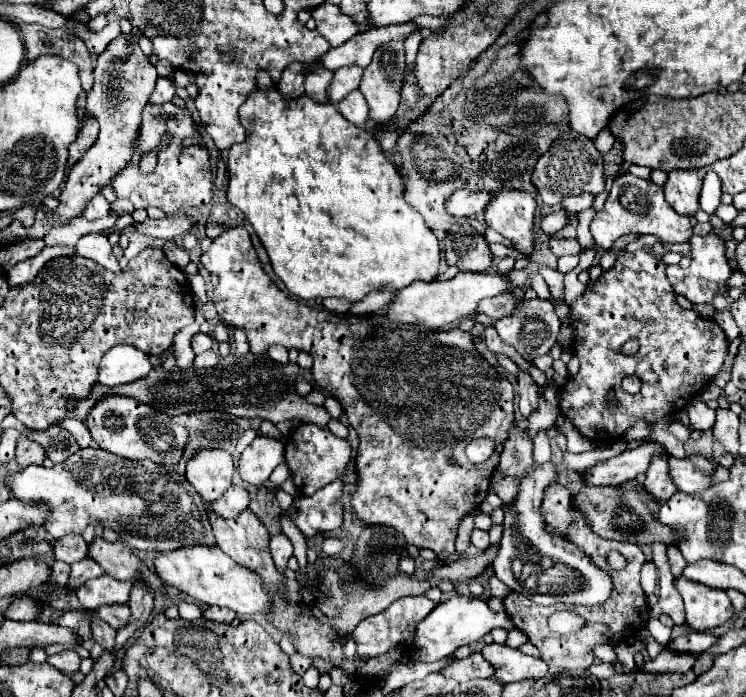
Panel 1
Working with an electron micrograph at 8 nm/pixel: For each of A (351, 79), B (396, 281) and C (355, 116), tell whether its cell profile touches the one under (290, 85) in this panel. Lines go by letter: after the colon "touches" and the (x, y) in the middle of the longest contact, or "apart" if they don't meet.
A: apart
B: touches (285, 97)
C: apart

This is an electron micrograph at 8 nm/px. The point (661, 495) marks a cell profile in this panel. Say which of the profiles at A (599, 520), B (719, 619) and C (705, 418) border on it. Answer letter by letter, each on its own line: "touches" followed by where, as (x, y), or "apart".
A: touches (650, 495)
B: apart
C: apart

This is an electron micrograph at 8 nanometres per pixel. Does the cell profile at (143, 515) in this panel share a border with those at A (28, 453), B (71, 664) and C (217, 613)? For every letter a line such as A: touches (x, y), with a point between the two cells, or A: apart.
A: touches (29, 464)
B: apart
C: apart

